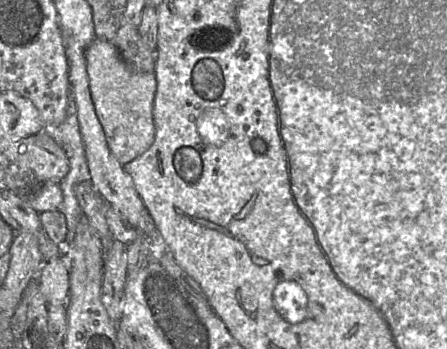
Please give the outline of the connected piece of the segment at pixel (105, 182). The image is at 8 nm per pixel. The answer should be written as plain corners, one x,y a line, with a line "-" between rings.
66,38
66,56
69,68
70,98
76,105
80,134
91,181
105,201
119,211
128,222
146,236
158,236
155,222
139,196
131,176
111,152
101,123
91,99
89,79
86,70
85,48
78,42

